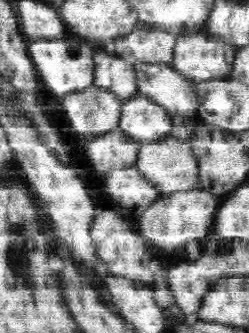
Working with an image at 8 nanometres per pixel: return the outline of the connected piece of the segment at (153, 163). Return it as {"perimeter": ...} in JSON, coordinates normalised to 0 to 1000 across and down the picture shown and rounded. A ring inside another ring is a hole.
{"perimeter":[[[659,408],[635,426],[570,432],[558,444],[554,514],[647,577],[651,589],[683,589],[699,577],[799,568],[799,502],[771,444],[747,426]]]}

